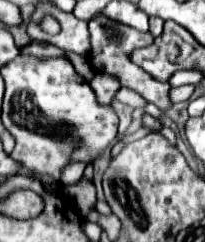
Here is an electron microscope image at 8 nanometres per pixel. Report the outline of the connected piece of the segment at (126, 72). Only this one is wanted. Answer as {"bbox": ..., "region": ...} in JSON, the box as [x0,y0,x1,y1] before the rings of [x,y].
{"bbox":[87,16,173,112],"region":[[[97,16],[93,20],[89,20],[89,32],[91,32],[91,48],[87,52],[87,60],[91,64],[91,68],[95,72],[101,72],[101,74],[109,74],[113,78],[119,78],[121,86],[125,88],[131,88],[135,92],[139,92],[147,102],[155,104],[159,110],[167,112],[173,102],[169,98],[169,92],[171,92],[171,84],[169,82],[157,82],[151,74],[147,74],[143,68],[139,68],[133,60],[131,60],[131,52],[137,48],[145,48],[145,46],[151,46],[155,42],[155,38],[147,32],[139,32],[131,26],[125,26],[121,22],[115,22],[107,16]]]}

